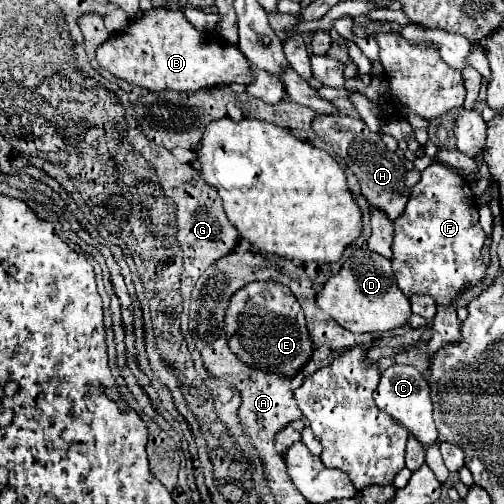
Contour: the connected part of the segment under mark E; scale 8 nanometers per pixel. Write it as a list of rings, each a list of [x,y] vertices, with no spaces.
[[[258,280],[240,288],[240,292],[230,300],[224,328],[232,352],[248,366],[256,366],[260,370],[294,374],[312,356],[304,312],[294,294],[274,280]]]

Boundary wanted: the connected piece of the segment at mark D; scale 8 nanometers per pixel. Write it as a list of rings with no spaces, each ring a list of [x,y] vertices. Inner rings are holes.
[[[368,248],[356,250],[350,258],[346,258],[342,270],[334,274],[316,296],[316,304],[340,326],[356,334],[402,328],[404,324],[408,324],[408,318],[412,314],[410,300],[400,292],[400,288],[396,288],[390,260]]]

